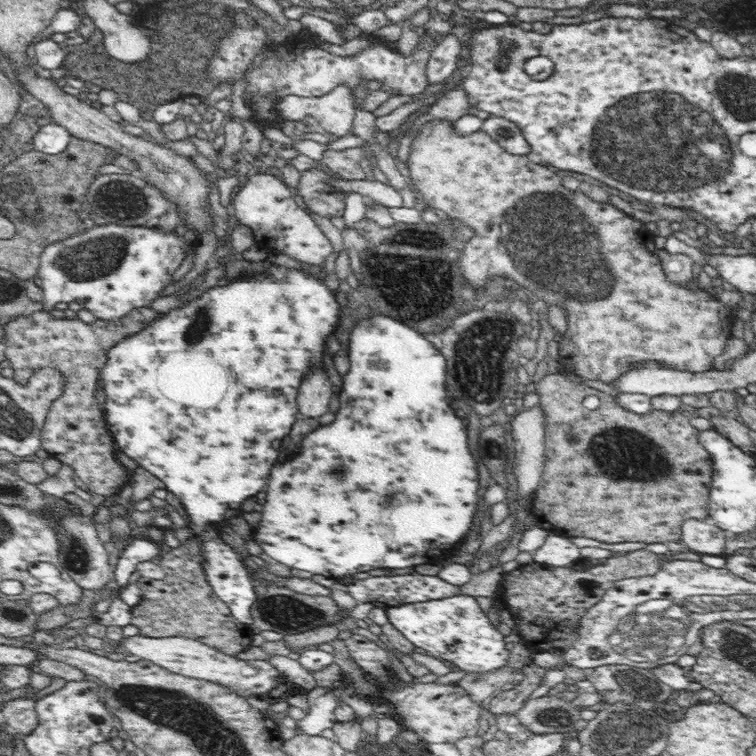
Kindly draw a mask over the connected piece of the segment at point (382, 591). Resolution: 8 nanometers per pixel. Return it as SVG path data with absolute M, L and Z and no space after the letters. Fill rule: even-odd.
M409 573L406 576L372 576L364 579L357 580L348 585L347 592L355 598L358 603L370 602L380 607L395 607L401 604L414 604L424 602L427 600L438 600L442 597L451 597L460 595L460 587L454 586L440 578L438 575L420 576L420 574Z

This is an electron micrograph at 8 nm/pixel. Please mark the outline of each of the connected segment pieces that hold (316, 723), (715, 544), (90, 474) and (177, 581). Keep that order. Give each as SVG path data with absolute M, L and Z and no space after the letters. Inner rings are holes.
M315 687L306 691L310 710L303 720L296 721L298 728L309 736L319 736L332 729L337 722L334 712L339 706L332 690L325 687Z
M684 520L681 524L681 540L685 550L694 553L723 555L728 532L718 528L710 520Z
M148 306L130 311L122 320L96 320L93 324L86 324L79 319L53 318L50 313L36 311L18 316L5 325L5 357L11 362L15 383L26 384L36 370L44 367L58 369L64 377L66 386L63 396L53 402L41 430L41 447L50 456L72 467L75 475L83 480L88 492L94 496L110 496L131 481L131 473L116 459L118 449L107 427L104 400L96 395L100 370L112 347L142 332L160 315Z
M190 538L171 551L163 551L160 556L158 564L164 569L164 578L159 580L159 584L152 584L152 588L144 584L143 599L140 604L131 608L130 624L140 629L139 634L152 638L195 638L230 656L236 656L238 652L248 649L252 636L250 626L236 620L228 604L218 599L213 594L212 587L205 582L200 539Z

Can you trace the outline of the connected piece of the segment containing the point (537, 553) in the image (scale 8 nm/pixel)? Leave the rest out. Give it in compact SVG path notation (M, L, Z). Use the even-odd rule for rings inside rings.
M549 533L545 543L531 552L537 563L551 567L570 567L581 556L581 548L574 545L568 537Z

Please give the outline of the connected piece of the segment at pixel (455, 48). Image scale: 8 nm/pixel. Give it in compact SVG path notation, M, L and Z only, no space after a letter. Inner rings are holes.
M447 34L435 45L427 62L428 84L438 84L447 80L458 71L459 54L462 52L461 42L457 36Z

